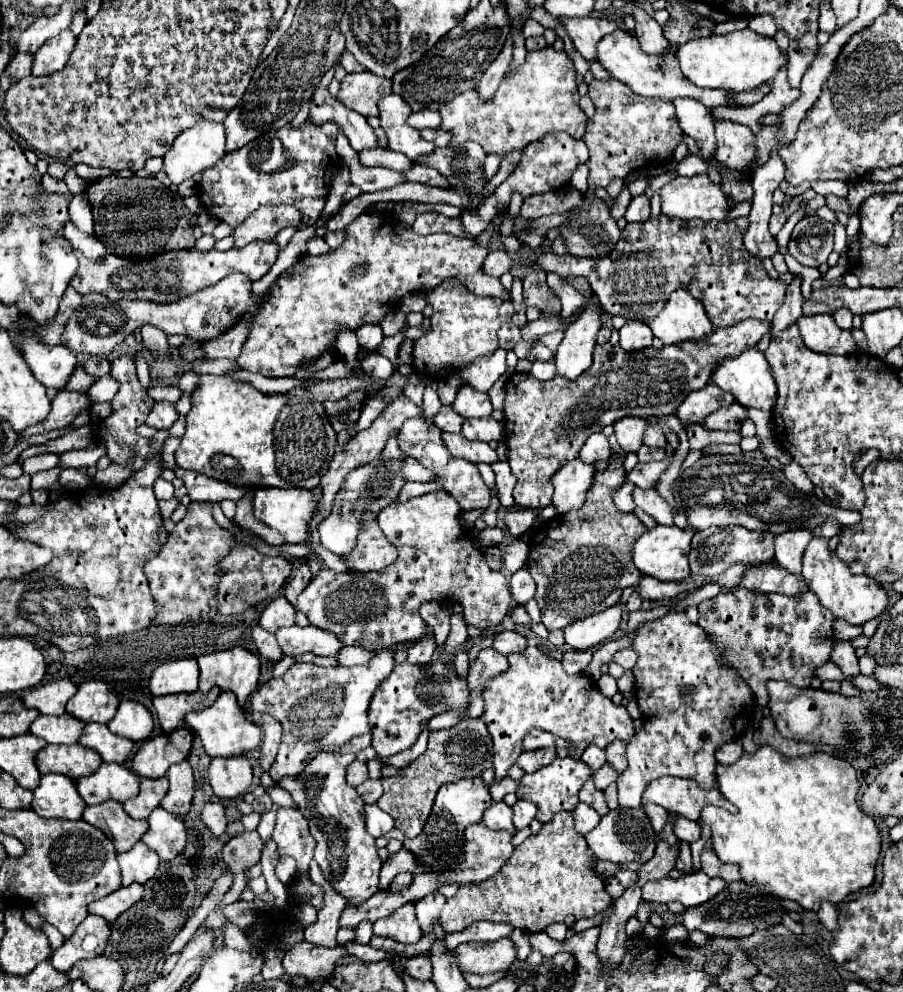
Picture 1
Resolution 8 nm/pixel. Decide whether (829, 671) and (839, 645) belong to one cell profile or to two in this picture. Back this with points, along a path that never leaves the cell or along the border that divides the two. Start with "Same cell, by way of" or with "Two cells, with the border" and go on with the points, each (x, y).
Two cells, with the border (830, 661), (832, 661), (834, 664), (836, 664), (836, 666), (838, 666), (838, 668), (840, 668), (840, 670), (842, 670), (845, 677), (849, 677)

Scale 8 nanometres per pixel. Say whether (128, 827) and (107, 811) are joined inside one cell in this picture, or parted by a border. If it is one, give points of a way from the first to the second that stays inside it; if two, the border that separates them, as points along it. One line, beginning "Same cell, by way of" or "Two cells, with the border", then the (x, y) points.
Same cell, by way of (115, 825)

